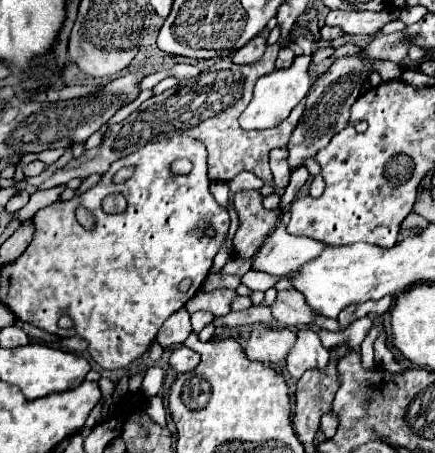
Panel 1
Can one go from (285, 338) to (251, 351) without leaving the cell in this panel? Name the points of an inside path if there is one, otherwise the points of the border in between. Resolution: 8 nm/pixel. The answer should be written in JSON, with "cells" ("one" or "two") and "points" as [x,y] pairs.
{"cells":"one","points":[[268,348]]}

